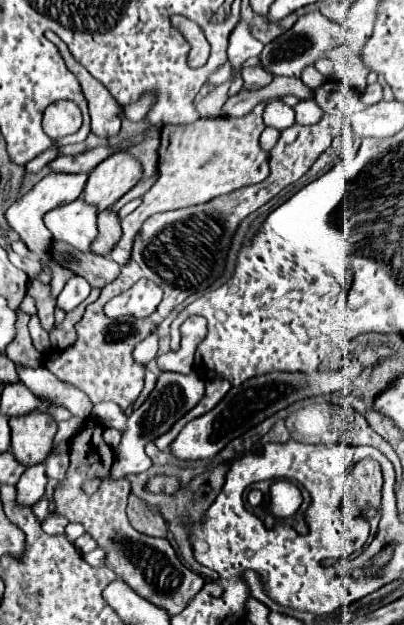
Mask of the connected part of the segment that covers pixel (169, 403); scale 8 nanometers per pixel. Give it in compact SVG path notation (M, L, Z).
M162 373L156 383L156 389L150 393L146 403L142 407L138 407L136 411L132 411L128 419L112 419L112 403L94 405L92 415L90 415L94 421L100 421L106 427L114 427L114 429L122 431L122 441L114 449L114 465L112 465L110 477L118 479L118 477L128 477L128 475L146 471L152 465L150 457L144 453L146 443L164 435L182 415L186 415L192 407L196 407L196 403L202 399L202 395L204 395L204 381L196 373L190 373L190 375Z

